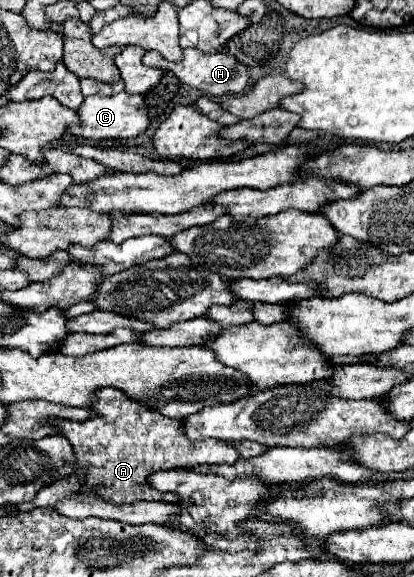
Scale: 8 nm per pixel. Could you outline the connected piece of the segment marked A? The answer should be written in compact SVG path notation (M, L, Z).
M102 388L96 392L98 402L90 406L98 412L98 418L86 422L70 420L50 420L58 426L62 434L70 440L76 454L76 468L86 470L86 492L94 492L110 502L135 502L137 500L162 500L178 502L178 496L172 492L158 492L150 486L150 474L158 470L172 468L190 468L200 464L222 464L236 462L240 458L238 450L222 440L190 440L184 434L184 420L162 416L160 412L128 398L118 388Z

